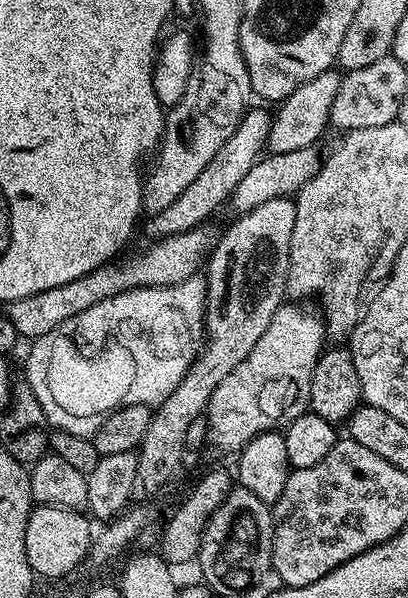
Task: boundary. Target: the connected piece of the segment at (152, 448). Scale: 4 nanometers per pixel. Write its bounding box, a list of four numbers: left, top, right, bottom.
[131,197,296,501]

